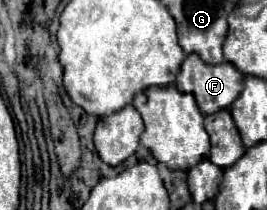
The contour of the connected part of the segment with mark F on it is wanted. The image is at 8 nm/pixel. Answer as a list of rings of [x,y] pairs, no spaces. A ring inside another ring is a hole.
[[[191,53],[191,55],[185,57],[175,84],[179,91],[189,91],[195,97],[195,101],[197,101],[197,105],[199,105],[203,115],[211,115],[211,113],[217,113],[221,109],[227,109],[235,101],[235,97],[243,89],[243,73],[239,73],[231,63],[207,65],[207,63],[203,63],[199,59],[199,55]]]

